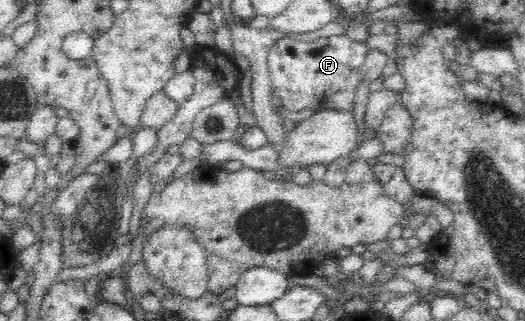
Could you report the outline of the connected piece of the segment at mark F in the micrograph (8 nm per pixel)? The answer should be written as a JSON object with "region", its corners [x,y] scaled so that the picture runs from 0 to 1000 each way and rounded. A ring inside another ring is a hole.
{"region":[[[663,109],[608,115],[598,131],[531,118],[509,162],[516,271],[537,312],[537,340],[570,349],[579,340],[672,346],[674,305],[688,255],[686,212],[705,150]]]}

